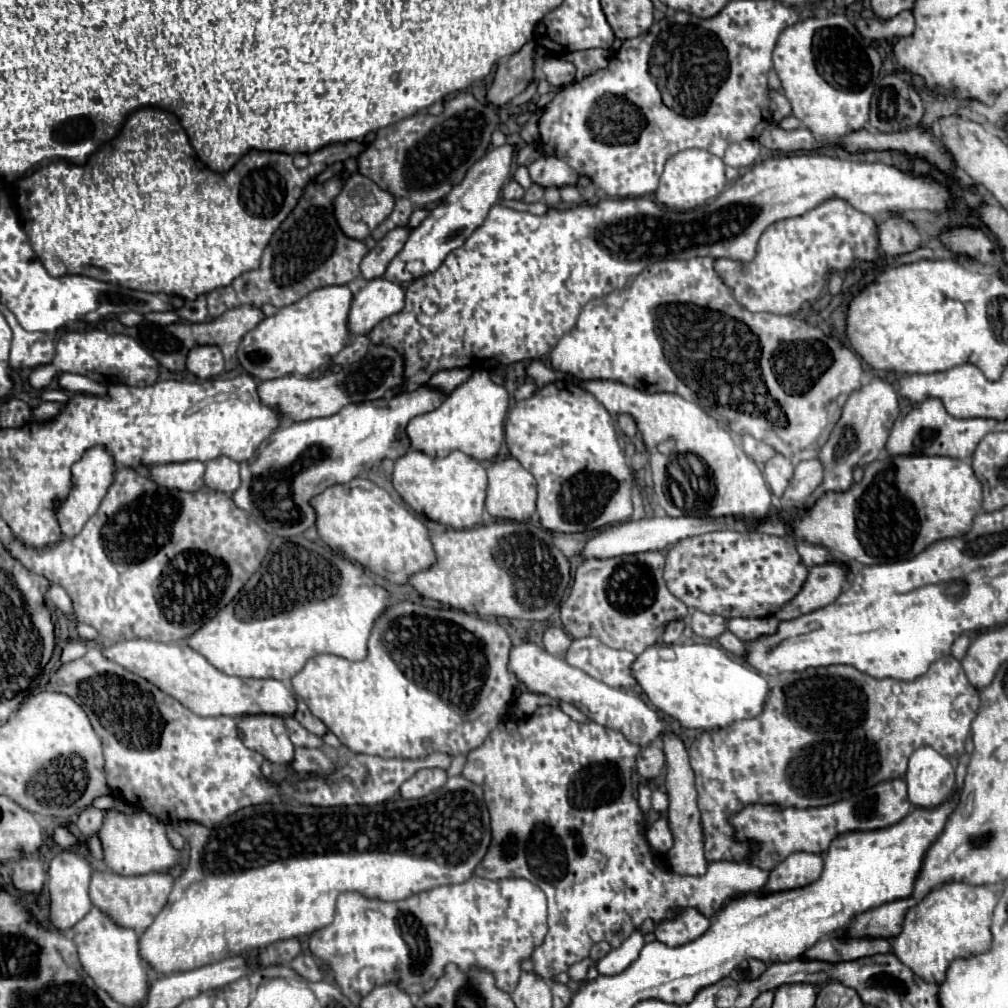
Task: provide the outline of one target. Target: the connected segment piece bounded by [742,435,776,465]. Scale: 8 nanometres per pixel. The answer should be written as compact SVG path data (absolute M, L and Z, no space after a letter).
M750 435L742 437L742 447L744 447L746 455L752 457L758 465L764 465L768 459L772 459L776 455L776 451L770 445L766 445L766 443L750 437Z

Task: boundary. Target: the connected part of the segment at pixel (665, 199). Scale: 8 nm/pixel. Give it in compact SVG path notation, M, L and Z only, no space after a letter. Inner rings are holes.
M686 149L680 153L674 153L666 165L664 173L660 175L660 185L656 189L656 199L674 211L690 211L700 205L704 205L708 199L714 199L722 193L726 187L726 175L724 175L724 161L716 155L710 155L702 149Z

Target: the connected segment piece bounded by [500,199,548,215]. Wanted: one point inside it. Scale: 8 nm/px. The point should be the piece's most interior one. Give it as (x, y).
(537, 208)

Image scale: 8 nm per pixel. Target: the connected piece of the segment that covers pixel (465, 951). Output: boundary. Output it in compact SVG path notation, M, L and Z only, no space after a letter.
M472 875L464 883L442 885L390 903L364 897L362 893L342 893L336 901L334 921L312 933L310 951L332 967L340 991L354 1005L360 1005L376 985L384 985L388 981L398 981L410 995L422 995L434 987L448 963L456 963L462 971L468 971L474 965L484 967L496 977L496 985L500 989L512 993L518 985L520 961L528 959L530 953L542 945L546 929L546 895L542 895L534 883L526 879L490 881Z

